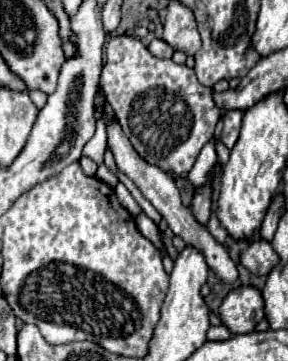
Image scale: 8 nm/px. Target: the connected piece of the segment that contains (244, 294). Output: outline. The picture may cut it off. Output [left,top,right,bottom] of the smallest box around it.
[220,285,264,335]

